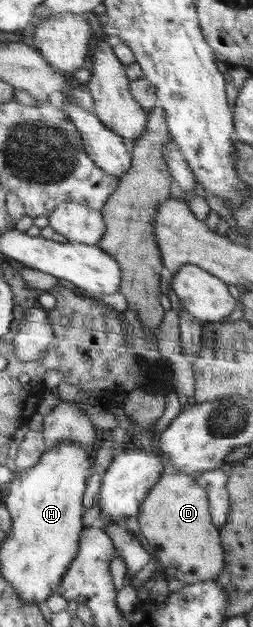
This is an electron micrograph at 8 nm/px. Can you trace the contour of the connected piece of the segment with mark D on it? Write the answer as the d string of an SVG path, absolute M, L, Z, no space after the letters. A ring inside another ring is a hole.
M178 472L162 474L158 482L149 490L148 496L142 501L137 514L140 523L139 536L146 546L154 550L156 558L164 566L166 577L182 580L187 584L196 584L205 580L215 580L224 568L224 549L220 542L219 529L211 521L207 492L200 486L193 475Z

